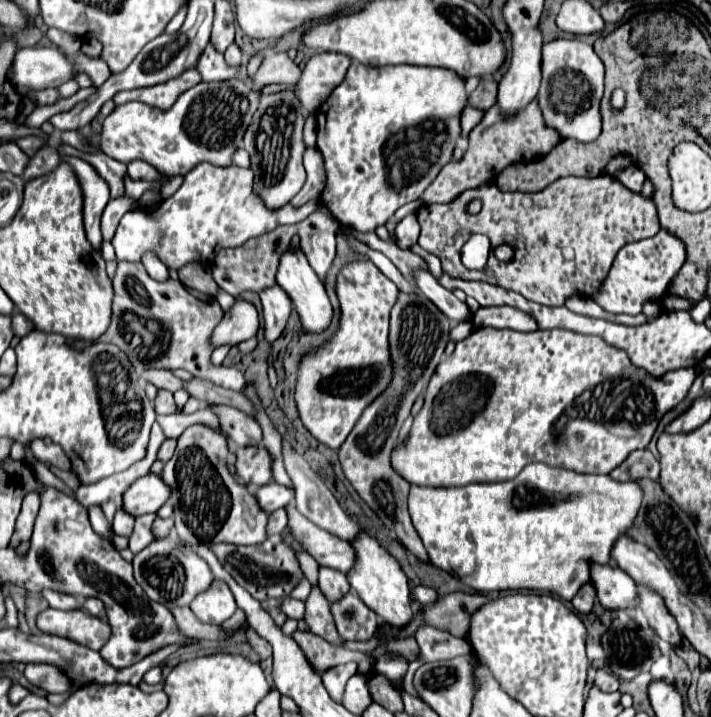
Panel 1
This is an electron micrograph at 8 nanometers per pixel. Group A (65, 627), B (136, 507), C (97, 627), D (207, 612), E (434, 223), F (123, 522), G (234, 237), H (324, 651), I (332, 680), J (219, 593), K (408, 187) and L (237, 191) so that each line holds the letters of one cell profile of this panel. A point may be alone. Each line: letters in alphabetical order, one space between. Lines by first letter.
A C
B
D J
E
F
G L
H
I
K

